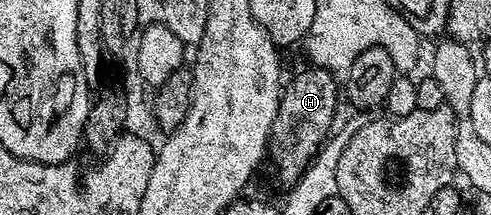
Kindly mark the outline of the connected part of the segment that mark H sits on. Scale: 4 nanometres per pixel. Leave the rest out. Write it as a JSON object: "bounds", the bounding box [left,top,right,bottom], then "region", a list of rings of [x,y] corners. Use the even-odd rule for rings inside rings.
{"bounds":[269,66,341,186],"region":[[[307,66],[288,84],[286,81],[282,89],[277,118],[271,127],[269,160],[275,163],[275,176],[285,186],[298,182],[330,133],[335,107],[341,101],[341,88],[335,85],[335,80],[336,77],[324,68]]]}

